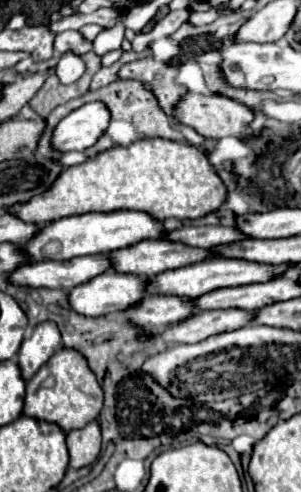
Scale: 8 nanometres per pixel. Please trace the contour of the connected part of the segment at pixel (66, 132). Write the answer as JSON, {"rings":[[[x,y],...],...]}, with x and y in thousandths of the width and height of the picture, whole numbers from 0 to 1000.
{"rings":[[[289,207],[196,248],[176,272],[176,297],[196,309],[282,305],[349,272],[362,248],[369,232],[342,207]]]}

